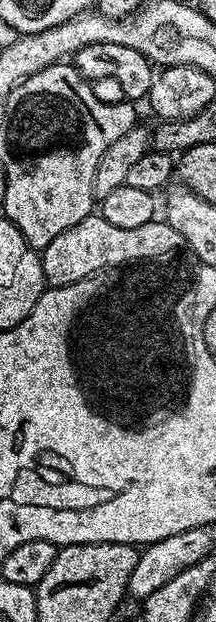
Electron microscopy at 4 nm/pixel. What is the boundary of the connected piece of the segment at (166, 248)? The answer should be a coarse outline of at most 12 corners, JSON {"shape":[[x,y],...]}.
{"shape":[[80,219],[40,250],[49,288],[183,248],[165,219]]}

